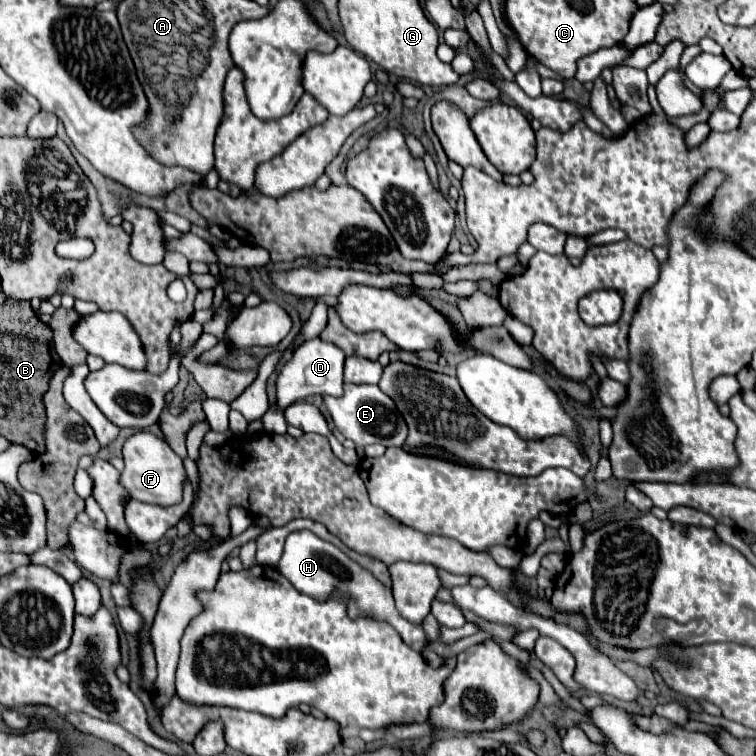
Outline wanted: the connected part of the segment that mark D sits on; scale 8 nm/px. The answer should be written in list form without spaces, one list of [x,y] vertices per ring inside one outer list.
[[[317,337],[301,345],[293,357],[283,365],[279,377],[277,377],[277,407],[285,410],[285,407],[293,405],[295,401],[301,401],[311,395],[319,397],[341,397],[343,395],[343,363],[345,355],[339,351],[339,347],[331,343],[323,343]]]

